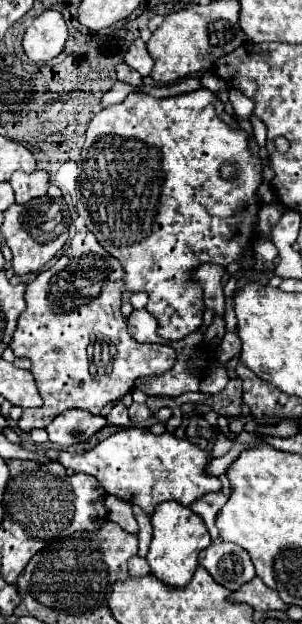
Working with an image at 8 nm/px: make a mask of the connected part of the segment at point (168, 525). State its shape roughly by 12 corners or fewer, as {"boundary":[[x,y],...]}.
{"boundary":[[188,507],[154,509],[150,573],[188,585],[212,543]]}

